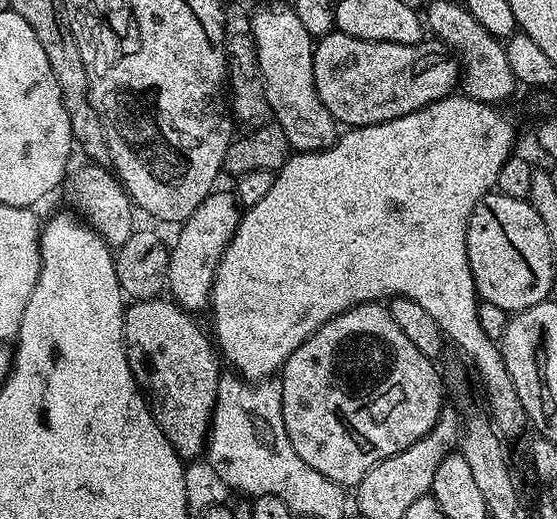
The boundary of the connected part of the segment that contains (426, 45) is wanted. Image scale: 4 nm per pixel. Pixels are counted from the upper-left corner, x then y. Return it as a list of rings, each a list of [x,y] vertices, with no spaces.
[[[333,29],[332,33],[315,39],[312,47],[314,88],[318,92],[318,100],[326,104],[326,112],[330,112],[330,116],[334,116],[341,127],[355,128],[389,122],[449,97],[462,78],[460,63],[449,47],[436,40],[428,41],[421,40],[415,44],[367,42]]]

